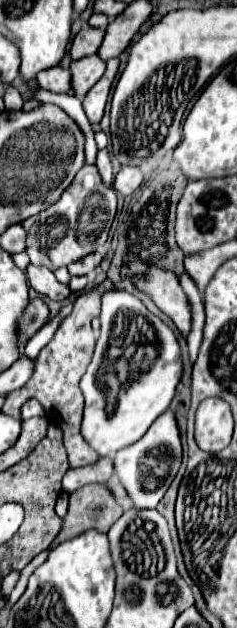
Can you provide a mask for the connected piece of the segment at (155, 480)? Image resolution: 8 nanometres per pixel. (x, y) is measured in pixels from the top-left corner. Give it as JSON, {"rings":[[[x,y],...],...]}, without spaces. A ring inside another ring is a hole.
{"rings":[[[168,411],[164,413],[164,417],[160,417],[160,421],[152,423],[148,433],[140,441],[136,441],[136,445],[130,445],[128,449],[120,449],[120,453],[116,453],[114,471],[136,509],[154,509],[168,491],[172,479],[176,477],[180,459],[182,459],[180,433],[174,413]]]}

